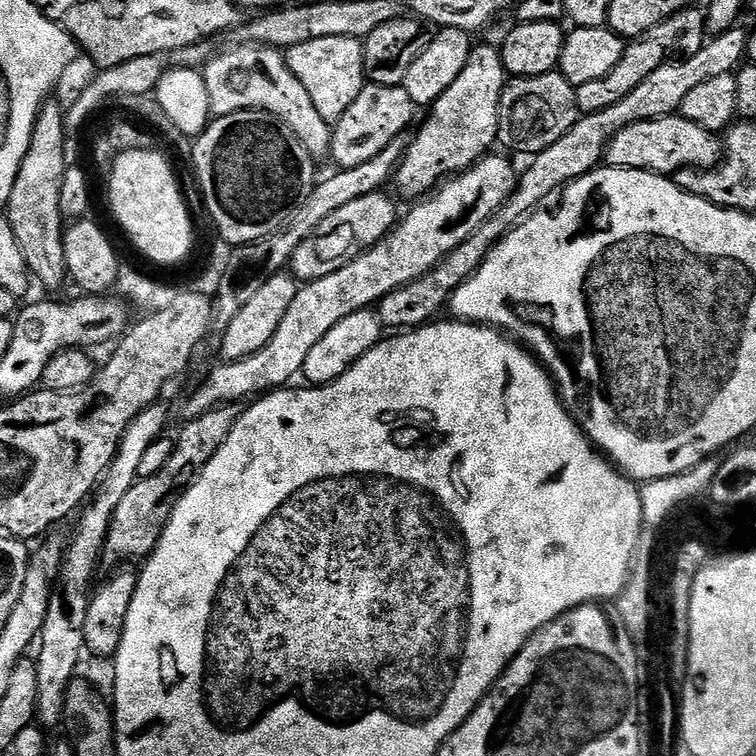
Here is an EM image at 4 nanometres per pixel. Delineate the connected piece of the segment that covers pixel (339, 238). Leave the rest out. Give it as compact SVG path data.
M381 190L374 194L366 194L366 198L357 198L346 206L341 206L322 222L316 230L300 246L294 250L290 261L290 272L297 281L307 282L326 278L326 274L334 274L334 270L342 270L354 258L371 250L380 243L398 223L396 204Z

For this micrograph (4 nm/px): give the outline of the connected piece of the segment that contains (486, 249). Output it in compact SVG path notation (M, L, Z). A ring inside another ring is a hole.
M733 26L725 32L717 32L711 38L705 39L702 50L698 50L698 54L694 54L685 60L671 60L668 64L658 66L658 70L654 70L654 74L650 74L650 78L646 78L646 82L639 84L634 89L634 94L628 95L627 98L622 98L622 102L618 102L618 106L609 106L607 110L598 110L598 114L581 115L576 124L570 126L570 130L566 130L566 134L562 134L562 138L558 138L558 142L554 142L554 146L546 146L546 150L535 153L531 157L532 165L525 172L521 171L519 173L516 189L512 191L510 198L506 198L503 206L490 218L486 218L486 222L482 222L482 226L478 226L478 230L474 230L474 234L470 238L466 238L466 242L462 242L462 246L455 248L442 263L437 265L436 268L431 268L425 276L419 276L414 282L410 282L401 288L395 288L393 292L382 297L378 305L381 325L385 329L411 330L435 321L441 315L439 312L443 308L445 311L446 305L451 301L454 290L458 290L458 286L462 286L462 282L466 282L480 269L482 262L490 254L492 247L500 243L500 239L504 235L512 231L525 216L531 216L533 212L537 211L543 205L540 203L547 196L554 195L553 197L555 197L561 189L571 184L573 180L577 180L579 176L584 176L587 172L593 172L595 168L601 167L606 156L608 141L612 139L614 134L618 134L618 130L622 130L634 122L646 122L647 120L657 120L663 116L675 116L679 113L682 102L686 102L686 94L690 94L690 90L694 90L697 86L702 86L702 82L710 82L710 78L733 75L745 63L748 51L748 37L749 33L747 31L743 32L740 26Z

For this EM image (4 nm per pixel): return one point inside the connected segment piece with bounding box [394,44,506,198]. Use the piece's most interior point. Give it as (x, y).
(463, 125)

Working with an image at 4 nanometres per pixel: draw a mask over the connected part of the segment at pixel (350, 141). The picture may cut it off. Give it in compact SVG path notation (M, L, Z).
M365 83L362 94L354 98L350 110L346 110L346 114L342 114L342 118L331 129L335 167L341 169L362 166L362 162L382 154L382 150L386 150L386 146L390 146L394 138L409 131L408 123L415 112L418 112L418 105L410 98L410 94L406 94L404 87L391 88L381 84Z

